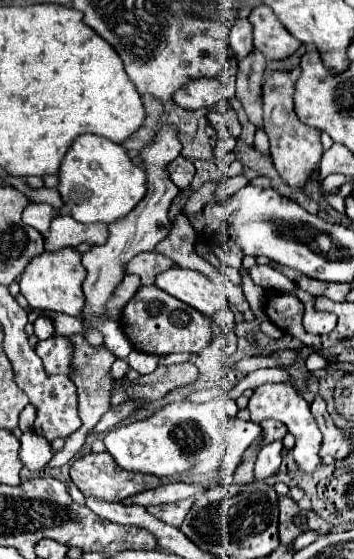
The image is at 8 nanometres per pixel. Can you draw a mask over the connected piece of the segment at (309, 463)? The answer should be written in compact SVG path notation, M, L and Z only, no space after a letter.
M268 382L268 384L254 388L250 402L248 402L248 410L250 410L250 420L256 424L260 424L264 420L280 420L288 426L288 432L296 438L294 452L292 452L294 460L304 472L312 472L320 464L318 452L322 446L322 434L316 426L314 416L310 414L310 404L300 396L300 392L296 390L296 386L292 382L280 382L280 384Z

